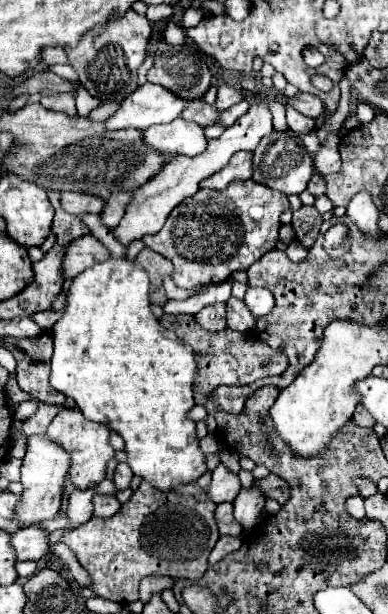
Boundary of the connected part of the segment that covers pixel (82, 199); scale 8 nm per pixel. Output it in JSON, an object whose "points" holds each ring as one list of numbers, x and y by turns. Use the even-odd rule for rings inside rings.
{"points":[[61,192,61,204,71,214,83,214,83,212,101,212,103,198,97,198,93,194,81,194,81,192]]}

